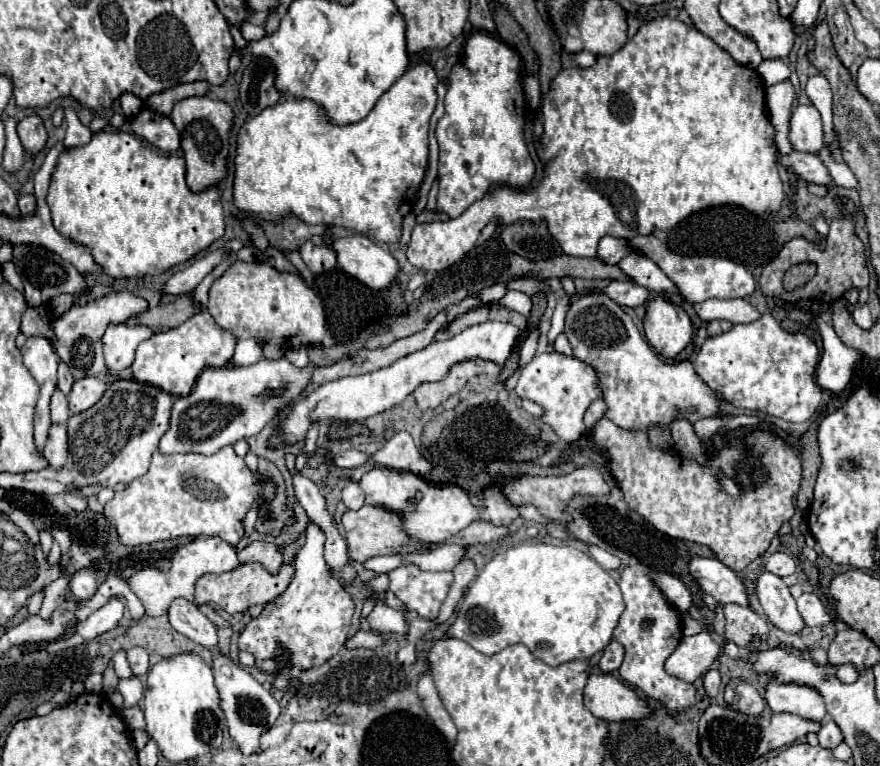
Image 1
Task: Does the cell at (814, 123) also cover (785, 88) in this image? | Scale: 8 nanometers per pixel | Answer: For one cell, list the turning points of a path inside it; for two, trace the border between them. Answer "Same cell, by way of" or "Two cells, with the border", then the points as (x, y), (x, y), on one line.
Two cells, with the border (793, 150), (793, 145), (791, 144), (789, 138), (789, 120), (791, 117), (791, 112), (793, 112), (794, 105), (796, 104)

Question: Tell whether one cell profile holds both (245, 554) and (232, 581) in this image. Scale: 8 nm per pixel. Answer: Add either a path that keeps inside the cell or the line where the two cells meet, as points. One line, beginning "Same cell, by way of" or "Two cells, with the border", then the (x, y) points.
Two cells, with the border (242, 563), (260, 562), (264, 569), (272, 575), (277, 575), (277, 572), (280, 572), (283, 564), (285, 564)

